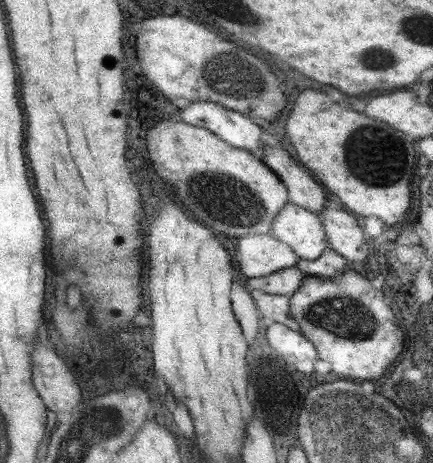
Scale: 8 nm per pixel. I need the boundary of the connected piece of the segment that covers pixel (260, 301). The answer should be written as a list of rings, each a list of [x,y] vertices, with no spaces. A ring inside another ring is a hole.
[[[250,288],[251,295],[261,315],[268,321],[286,325],[295,331],[300,331],[300,325],[292,318],[290,312],[290,297],[280,294],[266,294],[262,290]]]

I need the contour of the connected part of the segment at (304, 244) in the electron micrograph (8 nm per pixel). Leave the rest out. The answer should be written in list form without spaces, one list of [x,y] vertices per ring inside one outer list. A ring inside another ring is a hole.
[[[288,203],[273,220],[271,235],[284,242],[302,259],[314,260],[330,250],[330,241],[317,213]]]

